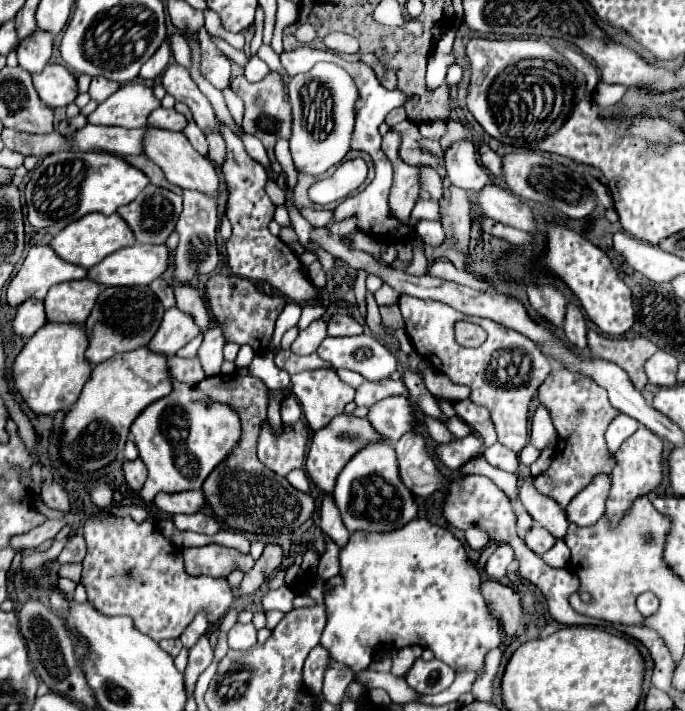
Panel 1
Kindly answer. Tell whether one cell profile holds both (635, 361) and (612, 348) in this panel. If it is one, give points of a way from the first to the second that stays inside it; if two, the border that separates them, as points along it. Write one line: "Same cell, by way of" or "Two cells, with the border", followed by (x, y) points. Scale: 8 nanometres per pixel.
Same cell, by way of (635, 355)

